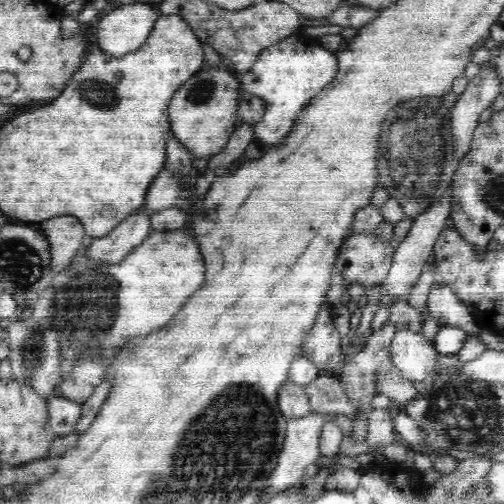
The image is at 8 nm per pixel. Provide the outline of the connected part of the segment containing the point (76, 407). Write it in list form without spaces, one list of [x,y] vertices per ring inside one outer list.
[[[54,396],[47,399],[47,415],[52,434],[56,437],[74,433],[81,419],[81,405],[73,400]]]

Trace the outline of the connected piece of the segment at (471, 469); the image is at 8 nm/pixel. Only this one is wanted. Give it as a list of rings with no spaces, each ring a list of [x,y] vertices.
[[[482,456],[462,459],[458,462],[453,472],[440,477],[436,481],[436,491],[440,493],[457,489],[459,492],[462,492],[462,490],[468,488],[470,484],[482,481],[482,478],[486,476],[486,472],[492,463],[490,459]]]

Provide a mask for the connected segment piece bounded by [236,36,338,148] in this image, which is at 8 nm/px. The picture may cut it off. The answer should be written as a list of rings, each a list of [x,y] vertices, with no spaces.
[[[292,36],[265,48],[250,70],[236,74],[242,89],[266,101],[262,120],[256,124],[256,136],[260,138],[260,142],[270,148],[280,146],[292,132],[298,114],[326,84],[330,84],[330,80],[334,80],[336,72],[338,58],[334,52],[326,50],[326,47],[322,47],[318,42],[304,43]]]

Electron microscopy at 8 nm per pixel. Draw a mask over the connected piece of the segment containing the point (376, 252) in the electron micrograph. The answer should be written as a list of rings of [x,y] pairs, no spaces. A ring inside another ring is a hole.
[[[365,232],[354,234],[342,248],[336,260],[336,268],[346,274],[346,278],[357,281],[368,288],[372,284],[385,282],[391,268],[393,250],[386,244],[368,236]]]

